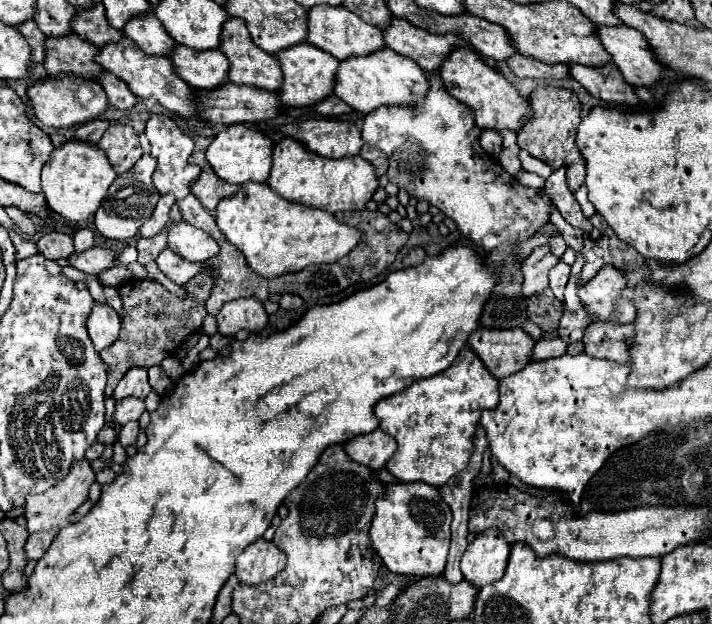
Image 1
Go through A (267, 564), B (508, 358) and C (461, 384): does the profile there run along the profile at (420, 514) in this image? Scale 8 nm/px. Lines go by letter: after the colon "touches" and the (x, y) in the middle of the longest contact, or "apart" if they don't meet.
A: apart
B: apart
C: touches (419, 481)

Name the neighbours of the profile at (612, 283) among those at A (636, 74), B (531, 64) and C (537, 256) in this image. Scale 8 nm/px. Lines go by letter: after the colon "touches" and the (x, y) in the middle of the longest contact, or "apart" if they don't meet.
A: apart
B: apart
C: apart

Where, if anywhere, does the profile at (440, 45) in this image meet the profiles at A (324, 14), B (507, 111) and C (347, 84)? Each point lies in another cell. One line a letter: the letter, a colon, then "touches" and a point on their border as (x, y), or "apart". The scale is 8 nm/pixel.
A: touches (382, 37)
B: touches (450, 52)
C: touches (406, 57)

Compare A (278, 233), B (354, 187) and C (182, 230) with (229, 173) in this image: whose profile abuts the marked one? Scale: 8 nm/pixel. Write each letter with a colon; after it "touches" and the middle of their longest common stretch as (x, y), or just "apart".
A: touches (253, 181)
B: touches (271, 162)
C: apart

